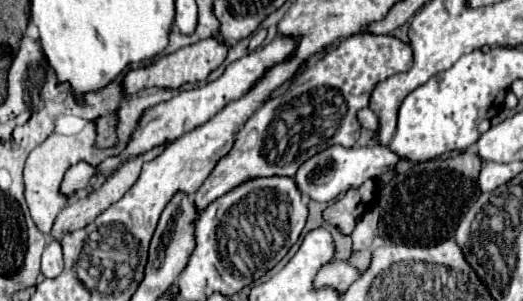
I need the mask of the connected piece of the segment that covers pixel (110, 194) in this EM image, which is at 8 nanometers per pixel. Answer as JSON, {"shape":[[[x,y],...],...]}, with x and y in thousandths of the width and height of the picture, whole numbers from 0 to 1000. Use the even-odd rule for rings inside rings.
{"shape":[[[300,488],[300,495],[289,495],[289,502],[273,508],[270,522],[254,522],[254,528],[247,528],[231,561],[216,568],[193,615],[185,615],[185,628],[140,654],[140,661],[132,668],[132,681],[109,714],[109,728],[105,728],[101,761],[98,761],[94,781],[98,781],[105,801],[117,801],[128,774],[147,767],[147,761],[159,761],[163,748],[170,748],[170,734],[178,734],[185,714],[193,714],[208,681],[216,681],[216,668],[228,668],[228,661],[250,628],[250,615],[262,601],[266,575],[270,575],[270,548],[273,548],[277,535],[289,535],[293,522],[300,522],[300,508],[308,508],[308,495],[312,495],[312,488]]]}

